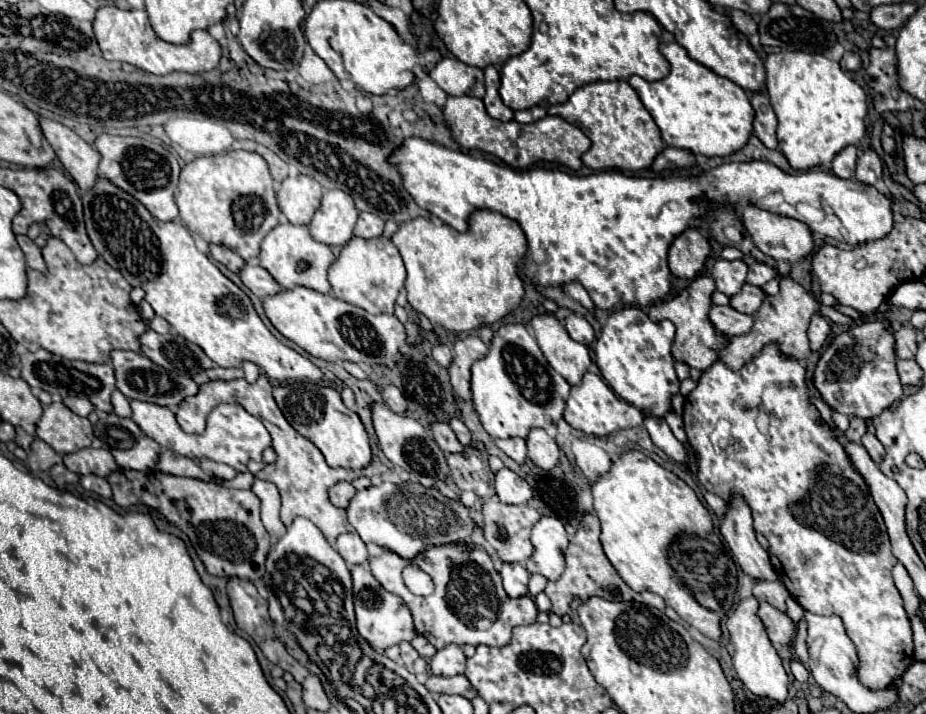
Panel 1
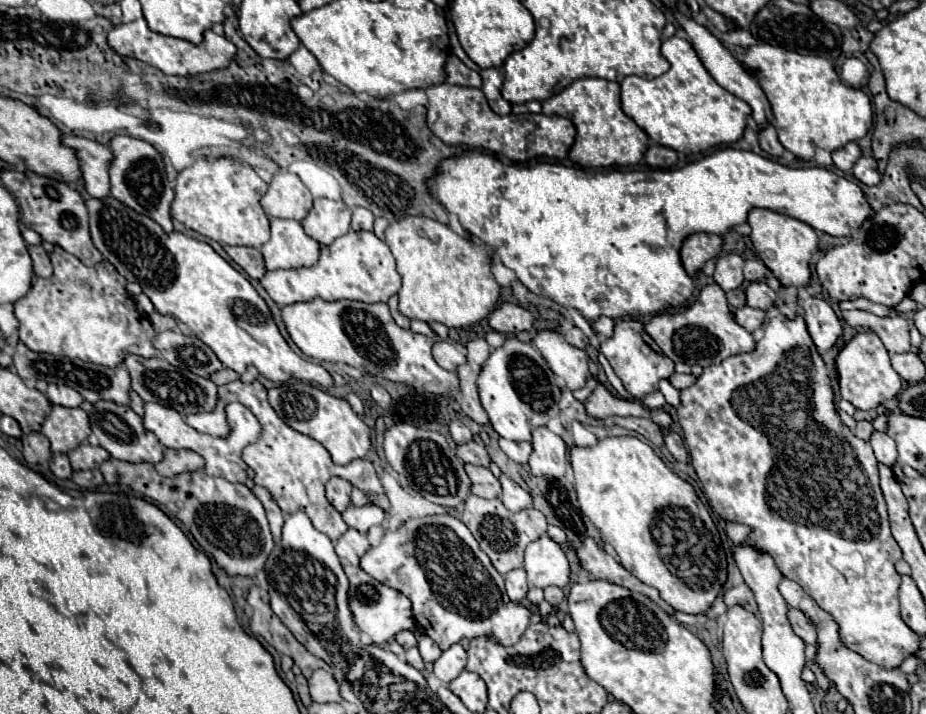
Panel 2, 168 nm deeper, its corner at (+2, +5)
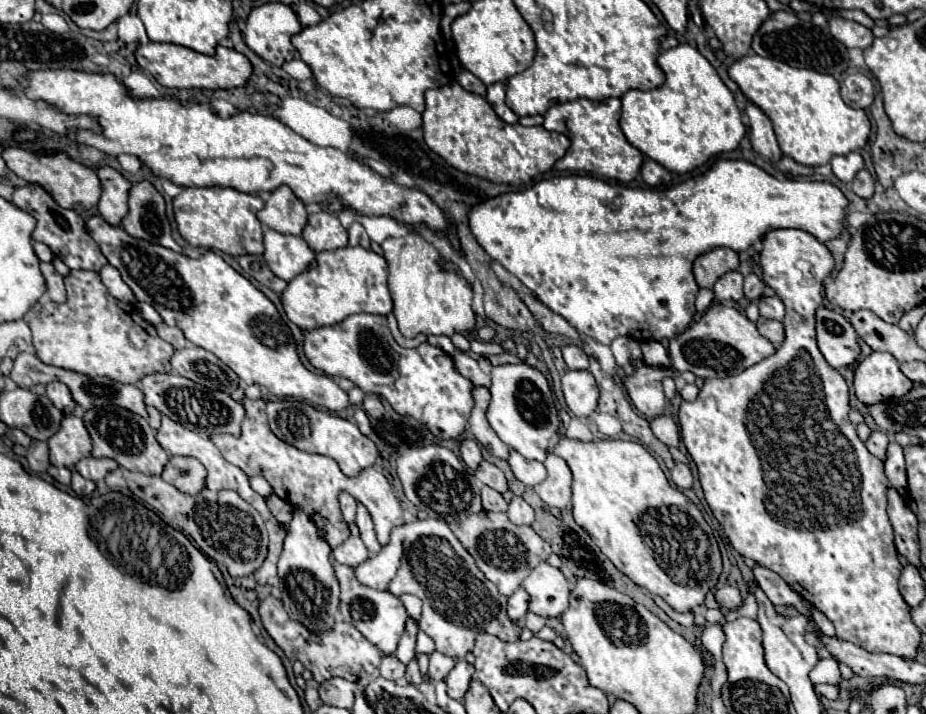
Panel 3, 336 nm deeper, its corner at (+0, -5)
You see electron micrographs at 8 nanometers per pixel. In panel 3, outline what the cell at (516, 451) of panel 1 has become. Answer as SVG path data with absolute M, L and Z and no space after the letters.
M511 451L507 461L509 461L511 471L515 473L515 477L519 481L523 481L525 485L531 485L533 487L533 485L541 483L547 477L547 471L545 471L545 465L543 463L523 459L523 455L519 455L517 451Z

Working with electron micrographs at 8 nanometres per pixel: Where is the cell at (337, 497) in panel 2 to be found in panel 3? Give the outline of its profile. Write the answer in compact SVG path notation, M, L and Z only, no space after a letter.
M341 493L339 495L339 507L341 507L341 515L347 523L355 521L355 509L357 509L357 501L355 497L351 497L349 493Z

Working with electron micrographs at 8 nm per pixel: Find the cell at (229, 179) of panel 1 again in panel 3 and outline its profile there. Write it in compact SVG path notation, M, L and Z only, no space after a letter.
M185 187L175 199L175 219L181 237L191 243L193 247L207 247L213 251L221 251L233 257L239 255L263 255L263 225L257 219L257 211L263 209L265 201L259 195L243 193L231 187Z

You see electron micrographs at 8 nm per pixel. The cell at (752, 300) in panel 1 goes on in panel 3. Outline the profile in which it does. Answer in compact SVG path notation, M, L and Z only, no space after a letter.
M761 297L757 305L759 305L759 315L765 319L781 321L785 315L785 307L779 297Z

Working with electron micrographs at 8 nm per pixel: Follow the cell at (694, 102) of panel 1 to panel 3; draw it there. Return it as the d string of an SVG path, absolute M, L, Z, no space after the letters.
M683 43L669 51L661 51L657 59L659 67L665 73L665 83L651 91L639 91L631 89L621 97L621 129L631 145L635 145L641 153L661 163L665 169L675 173L687 173L703 163L707 163L711 157L719 153L727 153L739 147L741 139L745 137L745 125L741 119L741 111L735 105L735 99L731 91L725 87L725 83L719 79L717 71L711 67L711 63L691 45Z

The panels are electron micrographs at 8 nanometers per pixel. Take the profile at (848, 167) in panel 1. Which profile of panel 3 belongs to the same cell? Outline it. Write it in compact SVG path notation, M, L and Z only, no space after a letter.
M853 151L849 155L837 155L831 159L831 167L843 183L849 183L855 179L857 171L863 169L863 157L859 155L859 151Z

